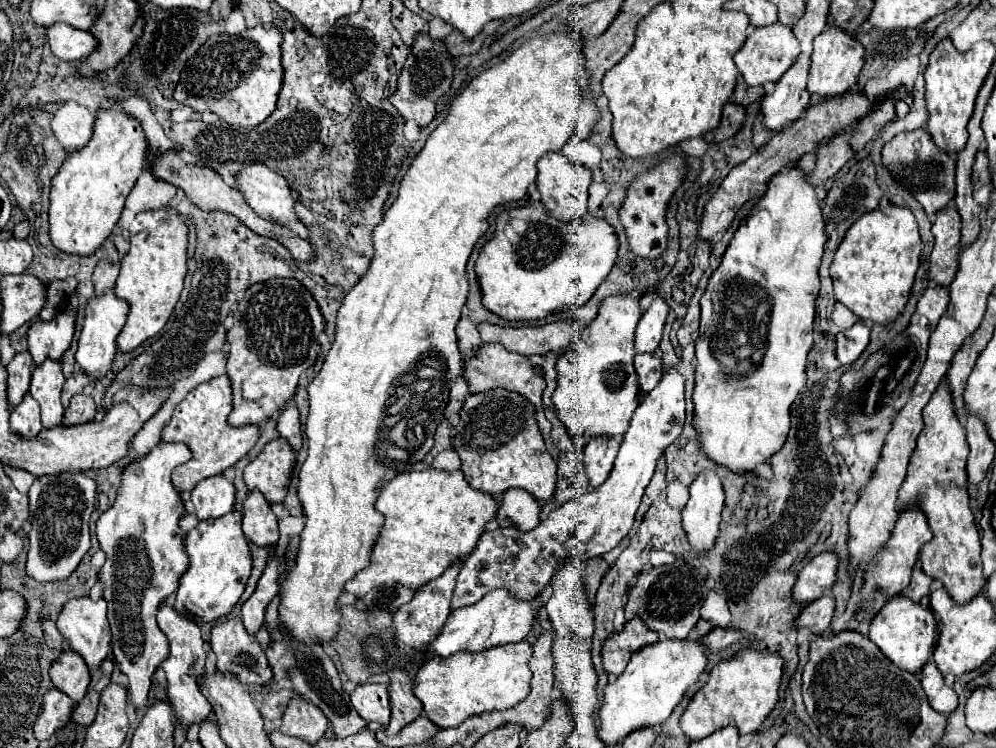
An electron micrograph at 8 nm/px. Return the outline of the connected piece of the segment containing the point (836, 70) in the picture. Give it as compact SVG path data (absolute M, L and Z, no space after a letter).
M827 27L821 35L817 35L813 47L815 47L815 51L813 51L813 65L811 65L811 73L809 73L809 81L807 81L807 91L811 95L819 95L823 99L847 93L849 87L857 83L857 75L863 67L861 43L837 27Z

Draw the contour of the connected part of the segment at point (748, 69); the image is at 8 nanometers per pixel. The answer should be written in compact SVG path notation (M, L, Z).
M777 21L773 25L753 29L747 35L747 41L741 47L741 51L735 53L735 65L747 85L763 85L779 81L781 75L795 63L797 55L799 55L799 43L791 33L791 27L785 27L783 23Z

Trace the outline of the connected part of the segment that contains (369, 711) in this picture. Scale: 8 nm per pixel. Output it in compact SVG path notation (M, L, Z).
M363 683L351 691L351 703L365 721L377 721L383 727L389 723L389 685Z

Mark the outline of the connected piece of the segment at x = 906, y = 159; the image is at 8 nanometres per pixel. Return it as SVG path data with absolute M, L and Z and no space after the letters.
M917 129L917 131L897 133L891 141L883 145L881 153L883 153L881 163L887 167L887 171L891 171L891 177L903 189L915 195L915 199L921 203L927 215L935 215L937 211L945 209L947 203L955 197L955 157L945 155L945 151L941 151L933 143L929 131Z

